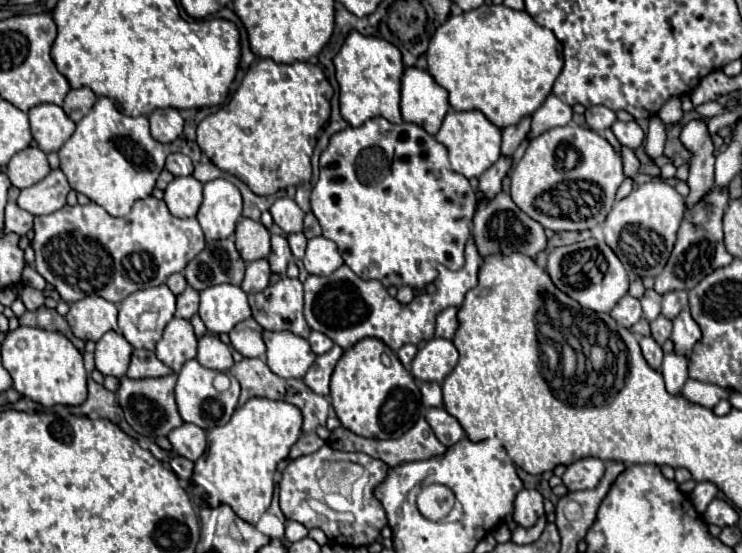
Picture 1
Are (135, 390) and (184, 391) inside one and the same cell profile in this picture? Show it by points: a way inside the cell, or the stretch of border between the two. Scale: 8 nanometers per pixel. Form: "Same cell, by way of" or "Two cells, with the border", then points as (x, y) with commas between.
Two cells, with the border (178, 374), (178, 379), (174, 390), (174, 396), (176, 405), (178, 407), (179, 415), (181, 415), (184, 422)

